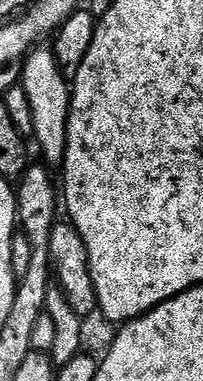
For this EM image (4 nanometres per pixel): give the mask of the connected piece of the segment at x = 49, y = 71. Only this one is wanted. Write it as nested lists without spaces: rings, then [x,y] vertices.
[[[37,46],[28,53],[24,61],[24,74],[22,77],[22,87],[26,90],[26,98],[30,98],[30,110],[34,112],[34,130],[31,139],[36,140],[40,147],[43,163],[49,166],[63,165],[64,155],[66,154],[66,142],[68,141],[68,111],[72,105],[72,93],[69,81],[65,73],[60,71],[56,64],[56,56],[52,53],[51,47]]]

